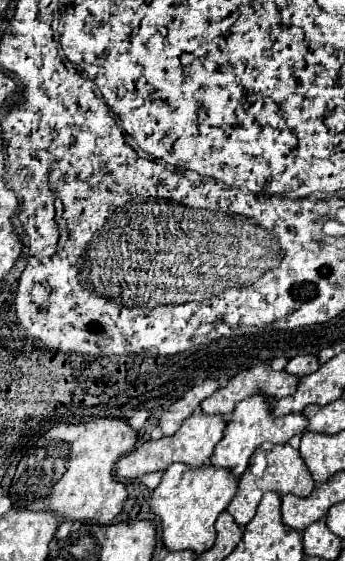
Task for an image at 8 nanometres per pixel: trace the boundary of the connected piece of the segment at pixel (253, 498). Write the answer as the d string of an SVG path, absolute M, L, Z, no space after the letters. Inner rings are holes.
M285 443L285 445L263 445L261 449L267 449L267 451L254 454L247 470L239 479L235 497L231 499L231 503L227 507L227 513L231 513L235 523L241 525L241 527L247 525L255 517L255 509L257 509L261 497L267 491L275 491L279 495L293 493L297 497L307 497L315 489L315 483L313 483L311 475L307 475L309 471L307 471L299 451L293 449L289 443Z

